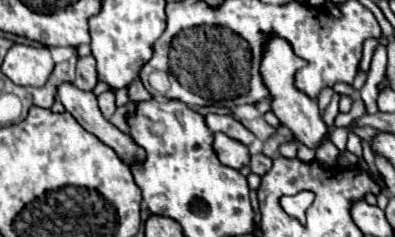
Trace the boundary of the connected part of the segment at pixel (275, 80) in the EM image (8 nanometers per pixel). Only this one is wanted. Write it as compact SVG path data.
M271 33L269 39L265 41L263 45L263 57L261 57L261 65L259 65L259 71L261 71L261 79L263 79L263 85L267 87L269 91L269 103L271 103L271 109L273 113L279 117L279 121L283 125L287 125L291 129L291 133L295 135L295 139L311 149L319 147L319 141L327 135L327 125L323 123L321 119L321 111L317 107L317 101L307 97L303 91L299 91L295 87L295 73L297 69L301 69L305 65L303 59L299 59L289 41L285 41L283 37Z

